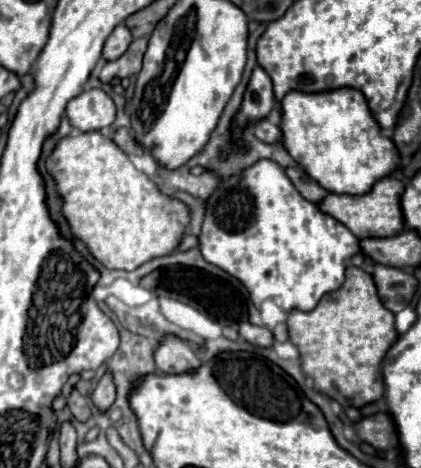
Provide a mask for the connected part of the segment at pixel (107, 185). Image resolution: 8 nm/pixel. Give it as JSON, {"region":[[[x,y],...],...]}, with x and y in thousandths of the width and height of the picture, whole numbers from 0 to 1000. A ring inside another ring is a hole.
{"region":[[[195,282],[147,295],[124,333],[109,342],[109,363],[138,389],[138,410],[152,423],[147,453],[176,504],[185,504],[209,526],[219,547],[257,573],[323,577],[323,568],[337,568],[371,547],[399,547],[423,530],[451,479],[447,440],[423,423],[385,415],[342,368],[318,359],[304,329],[290,325],[271,308],[271,299],[247,291],[242,282]]]}

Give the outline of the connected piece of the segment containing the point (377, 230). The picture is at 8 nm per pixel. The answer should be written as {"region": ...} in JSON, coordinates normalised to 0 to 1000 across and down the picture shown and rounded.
{"region":[[[917,376],[898,385],[884,402],[884,410],[860,415],[860,419],[831,419],[831,415],[779,415],[760,444],[808,470],[817,483],[827,483],[841,504],[850,509],[917,509],[931,500],[945,500],[960,491],[960,462],[955,462],[955,440],[950,423],[960,415],[960,393],[931,376]]]}

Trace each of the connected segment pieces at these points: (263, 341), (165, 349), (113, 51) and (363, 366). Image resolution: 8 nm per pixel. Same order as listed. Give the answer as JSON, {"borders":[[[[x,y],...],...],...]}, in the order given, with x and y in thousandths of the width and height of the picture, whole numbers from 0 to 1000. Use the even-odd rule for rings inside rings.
{"borders":[[[[584,688],[584,692],[570,697],[570,718],[575,718],[584,731],[594,731],[594,735],[603,735],[603,739],[613,739],[613,744],[646,744],[646,739],[651,739],[651,718],[646,718],[646,709],[641,709],[637,701],[603,697],[603,692],[594,692],[594,688]]],[[[394,718],[371,744],[366,765],[371,765],[375,791],[390,799],[461,795],[466,786],[480,782],[480,769],[466,761],[451,735],[418,718]]],[[[280,51],[271,60],[271,68],[257,77],[257,85],[247,94],[247,115],[242,120],[252,128],[276,128],[276,124],[285,124],[299,111],[309,90],[314,90],[314,73],[299,60],[299,51]]],[[[831,568],[803,620],[770,628],[736,667],[694,662],[679,692],[689,731],[713,748],[717,791],[746,812],[755,838],[793,855],[803,850],[798,859],[817,872],[855,872],[907,855],[912,816],[903,808],[903,778],[922,744],[945,726],[945,709],[936,697],[936,667],[903,645],[879,585]]]]}

